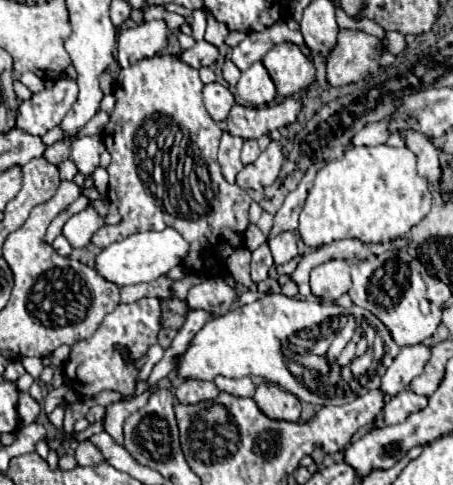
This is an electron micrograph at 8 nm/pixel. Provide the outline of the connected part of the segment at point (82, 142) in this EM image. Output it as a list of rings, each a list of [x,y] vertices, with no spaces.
[[[83,136],[73,142],[71,160],[85,176],[91,176],[93,170],[99,166],[99,154],[105,150],[101,136]]]

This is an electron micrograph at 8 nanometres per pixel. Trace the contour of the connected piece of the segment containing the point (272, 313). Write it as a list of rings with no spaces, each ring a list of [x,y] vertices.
[[[269,294],[261,300],[255,300],[253,304],[235,306],[229,314],[209,320],[201,332],[193,338],[191,348],[185,352],[185,356],[177,362],[177,370],[183,378],[197,378],[197,380],[213,380],[215,376],[227,376],[227,378],[243,378],[243,376],[261,376],[287,392],[295,394],[299,400],[313,402],[313,404],[327,404],[327,398],[321,398],[313,392],[309,392],[305,386],[301,386],[293,374],[287,374],[285,356],[281,352],[283,342],[297,334],[303,328],[313,328],[317,324],[339,316],[340,314],[352,315],[355,320],[361,320],[361,307],[353,305],[353,314],[347,314],[347,310],[334,302],[322,300],[297,300],[287,298],[283,294]]]

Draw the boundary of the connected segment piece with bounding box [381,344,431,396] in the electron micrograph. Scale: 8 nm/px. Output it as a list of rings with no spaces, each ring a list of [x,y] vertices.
[[[425,344],[405,346],[401,348],[399,356],[393,360],[389,370],[385,372],[381,380],[381,390],[387,396],[395,396],[401,390],[405,390],[415,376],[419,376],[431,358],[431,348]]]

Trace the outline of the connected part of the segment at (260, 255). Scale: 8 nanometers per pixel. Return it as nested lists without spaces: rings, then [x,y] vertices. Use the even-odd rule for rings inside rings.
[[[259,246],[257,250],[251,252],[251,278],[255,282],[267,280],[271,268],[273,268],[273,256],[267,246]]]

